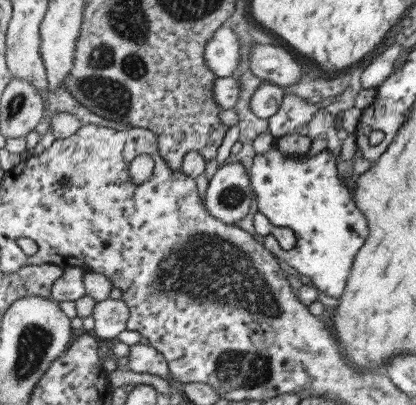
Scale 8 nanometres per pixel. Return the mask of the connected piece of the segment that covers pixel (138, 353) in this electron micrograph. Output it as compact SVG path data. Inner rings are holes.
M141 341L129 347L129 367L134 373L149 373L173 382L165 357L153 346Z

